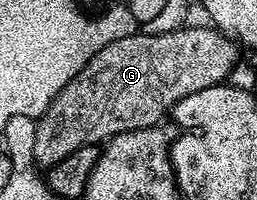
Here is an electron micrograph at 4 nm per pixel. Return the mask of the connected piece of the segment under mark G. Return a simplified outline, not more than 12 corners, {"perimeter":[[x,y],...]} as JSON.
{"perimeter":[[214,26],[101,50],[37,120],[35,164],[154,128],[230,77]]}

